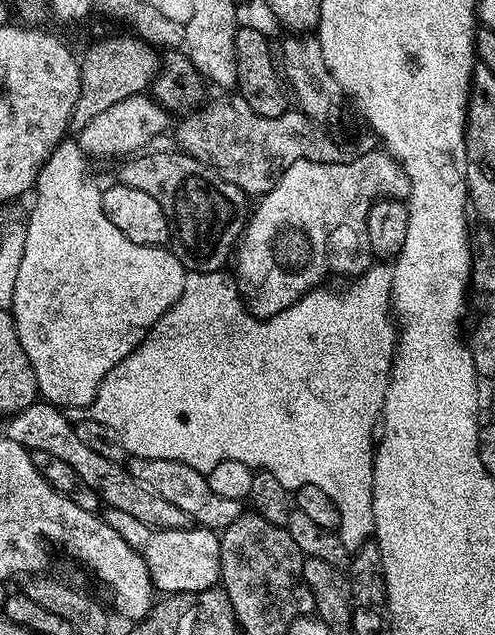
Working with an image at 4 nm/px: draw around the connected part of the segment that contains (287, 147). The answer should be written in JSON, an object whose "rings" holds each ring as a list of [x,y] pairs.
{"rings":[[[223,93],[220,99],[212,98],[203,106],[190,112],[179,127],[179,143],[183,154],[192,155],[206,167],[218,171],[225,181],[237,185],[248,197],[262,197],[273,189],[273,185],[297,161],[317,161],[318,163],[342,163],[345,159],[343,147],[330,135],[330,130],[314,123],[308,115],[298,109],[289,109],[281,117],[261,117],[253,113],[249,105],[237,93]]]}

